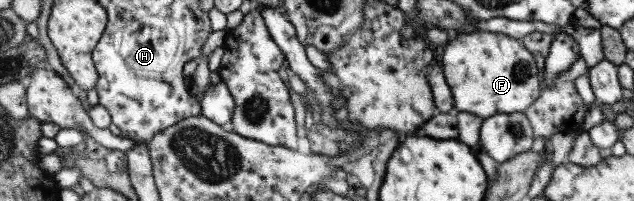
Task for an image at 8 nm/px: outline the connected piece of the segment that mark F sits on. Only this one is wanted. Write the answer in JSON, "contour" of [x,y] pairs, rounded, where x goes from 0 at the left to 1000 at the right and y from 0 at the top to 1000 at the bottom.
{"contour":[[[754,154],[724,169],[702,219],[692,323],[721,552],[740,552],[765,592],[789,562],[825,557],[847,493],[849,343],[820,199],[792,164]]]}

